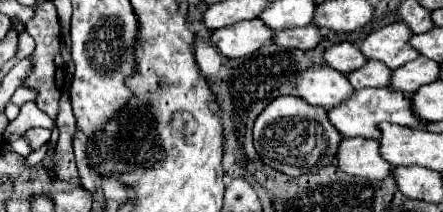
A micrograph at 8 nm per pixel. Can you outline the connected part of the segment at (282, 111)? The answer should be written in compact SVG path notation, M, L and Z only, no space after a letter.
M281 96L275 98L255 120L253 142L265 164L287 176L301 176L319 174L333 164L341 134L337 134L337 128L329 122L325 108L309 106L309 102L301 102L297 96Z

